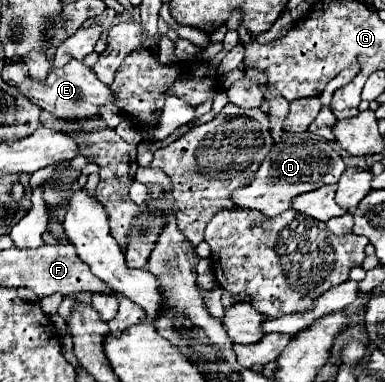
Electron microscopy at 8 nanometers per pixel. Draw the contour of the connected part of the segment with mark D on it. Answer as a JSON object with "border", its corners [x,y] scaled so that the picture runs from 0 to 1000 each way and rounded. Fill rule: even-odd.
{"border":[[[740,356],[730,372],[719,372],[694,403],[694,414],[678,424],[657,476],[642,492],[610,497],[600,508],[600,524],[616,545],[631,550],[673,550],[688,565],[719,565],[725,555],[740,555],[756,534],[756,524],[787,503],[818,497],[839,482],[870,482],[881,476],[886,455],[896,450],[896,424],[855,372],[792,372],[782,356]]]}

